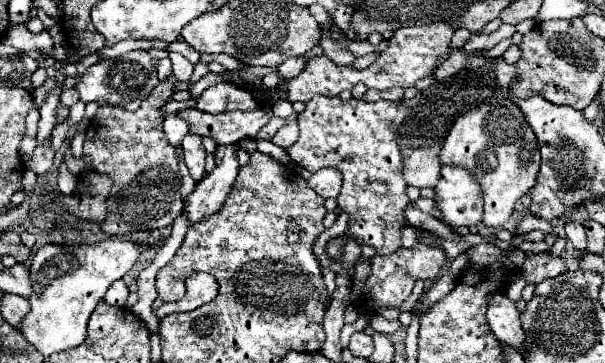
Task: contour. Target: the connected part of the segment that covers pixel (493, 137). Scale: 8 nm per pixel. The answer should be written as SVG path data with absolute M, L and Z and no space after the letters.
M496 94L492 102L458 116L442 146L440 160L442 164L462 164L474 172L484 192L484 224L502 228L514 210L514 202L528 194L536 182L540 150L520 106L504 94Z

